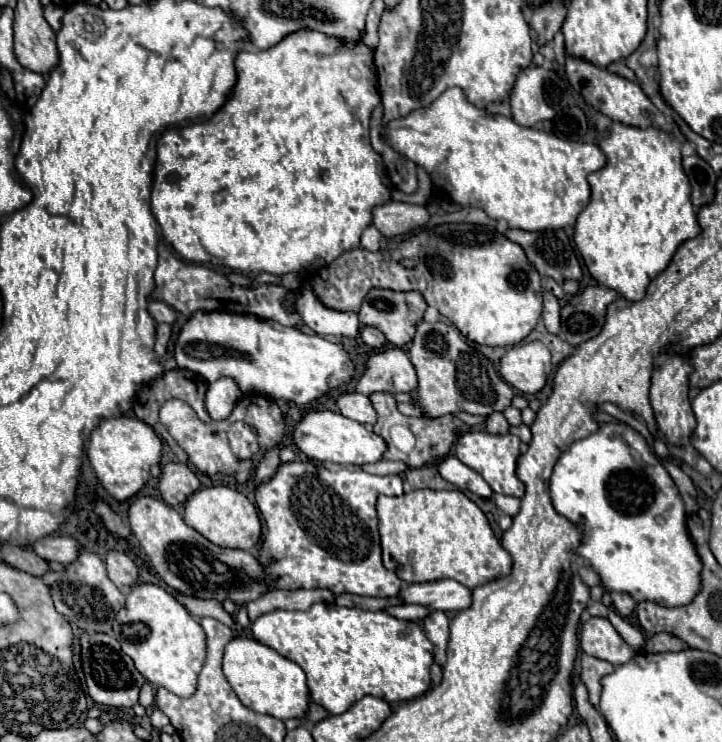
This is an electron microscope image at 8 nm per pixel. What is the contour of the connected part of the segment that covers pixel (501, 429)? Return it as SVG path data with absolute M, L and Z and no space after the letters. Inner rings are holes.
M493 412L485 420L485 430L489 434L507 434L509 432L509 422L503 416L503 412Z

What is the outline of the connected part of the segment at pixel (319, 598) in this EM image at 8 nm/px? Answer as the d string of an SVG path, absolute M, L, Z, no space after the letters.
M273 590L257 600L245 604L249 620L255 622L261 614L273 610L307 610L315 602L333 602L333 594L327 590Z

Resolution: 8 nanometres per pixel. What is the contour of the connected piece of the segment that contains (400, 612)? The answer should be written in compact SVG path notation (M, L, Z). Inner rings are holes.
M399 604L399 606L387 606L383 612L391 614L393 618L399 618L399 620L419 622L429 614L429 608L419 606L419 604Z

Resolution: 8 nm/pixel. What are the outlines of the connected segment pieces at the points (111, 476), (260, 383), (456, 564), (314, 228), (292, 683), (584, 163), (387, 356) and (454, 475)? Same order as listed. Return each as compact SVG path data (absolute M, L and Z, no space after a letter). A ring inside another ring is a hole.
M115 416L101 420L99 426L91 432L87 458L103 488L117 500L129 500L149 480L149 468L159 462L161 440L149 424L131 416Z
M197 310L181 328L175 342L175 362L179 368L201 374L207 382L219 378L233 378L243 394L263 394L267 398L293 400L297 404L309 404L321 394L329 392L335 386L341 386L353 376L353 362L347 358L347 352L319 334L305 334L299 328L287 328L279 322L261 320L251 314L235 312L203 312Z
M413 490L403 496L379 496L379 534L383 564L403 582L453 578L467 588L511 574L511 556L495 538L481 508L459 490Z
M301 28L287 34L281 42L267 50L249 52L241 50L235 58L237 82L227 102L203 124L195 124L181 130L167 130L157 142L157 166L151 192L151 212L157 218L163 238L189 262L227 266L243 274L271 272L277 276L289 272L303 272L331 264L339 254L359 246L363 230L371 224L371 210L389 202L391 180L383 166L381 156L373 150L369 138L369 118L375 106L381 104L381 92L377 84L377 70L373 64L373 50L363 42L345 42L337 36L329 36L319 30Z
M235 636L225 646L223 672L237 698L251 710L259 714L269 714L279 720L303 718L309 704L309 690L305 682L305 672L291 660L277 654L273 648L261 644L255 638Z
M449 88L429 108L391 120L385 134L397 152L423 166L433 184L455 202L477 206L485 210L489 218L505 220L509 228L521 230L559 230L575 224L579 212L583 212L589 203L587 176L607 164L607 156L597 144L571 142L554 134L545 134L543 130L519 126L505 116L491 116L469 104L459 88Z
M387 348L365 360L365 370L355 386L357 392L413 392L417 388L415 368L401 348Z
M451 454L437 462L437 470L447 482L451 482L451 484L455 484L455 486L459 486L463 490L471 490L471 492L475 492L475 494L479 494L483 498L493 496L493 490L483 480L483 476L479 472L471 470L469 466L465 466L459 458L455 458Z

